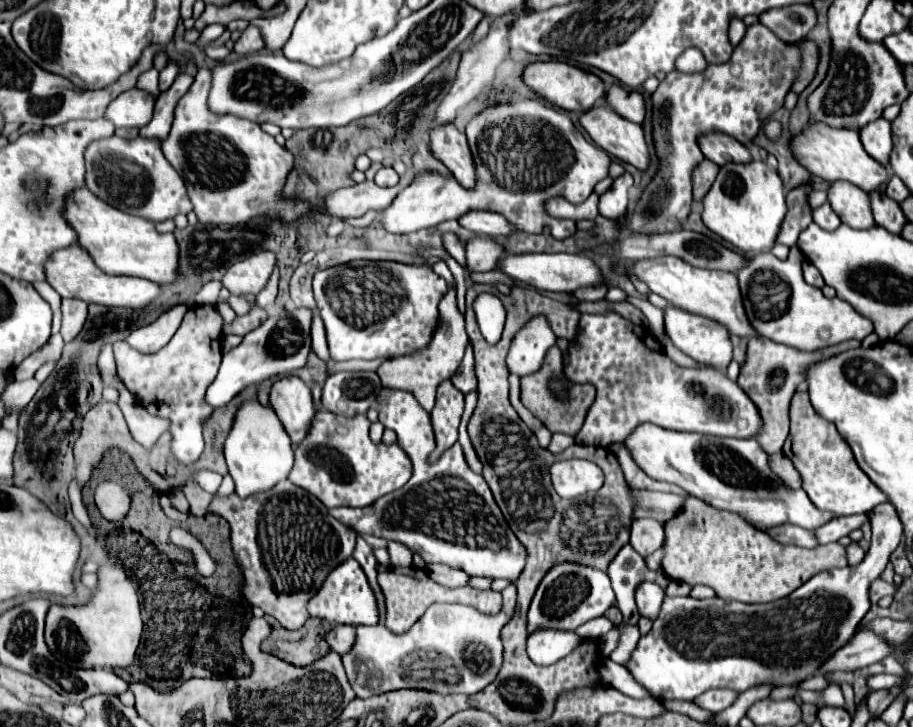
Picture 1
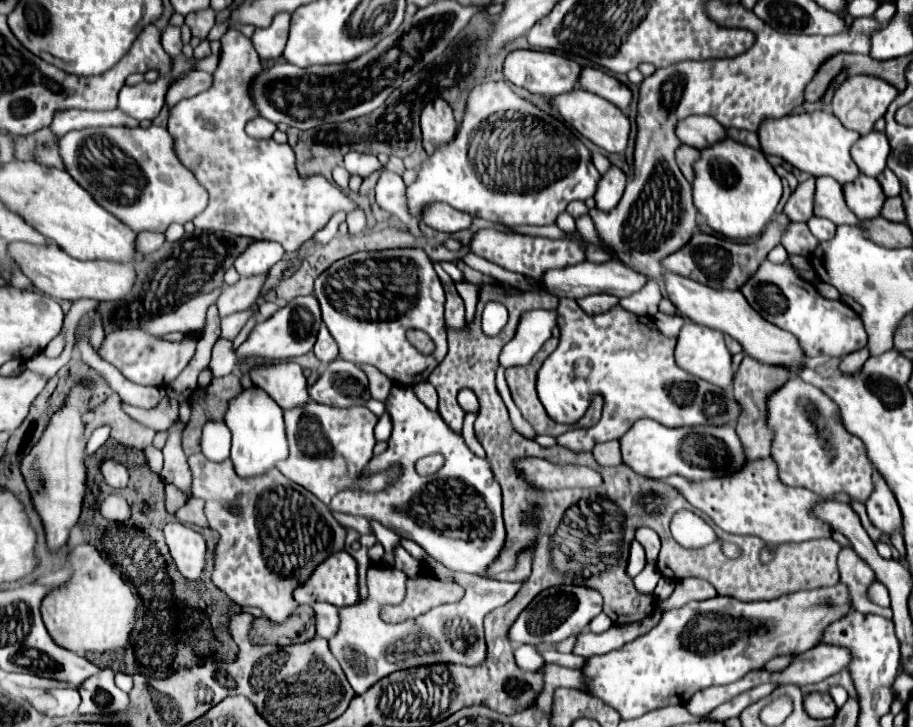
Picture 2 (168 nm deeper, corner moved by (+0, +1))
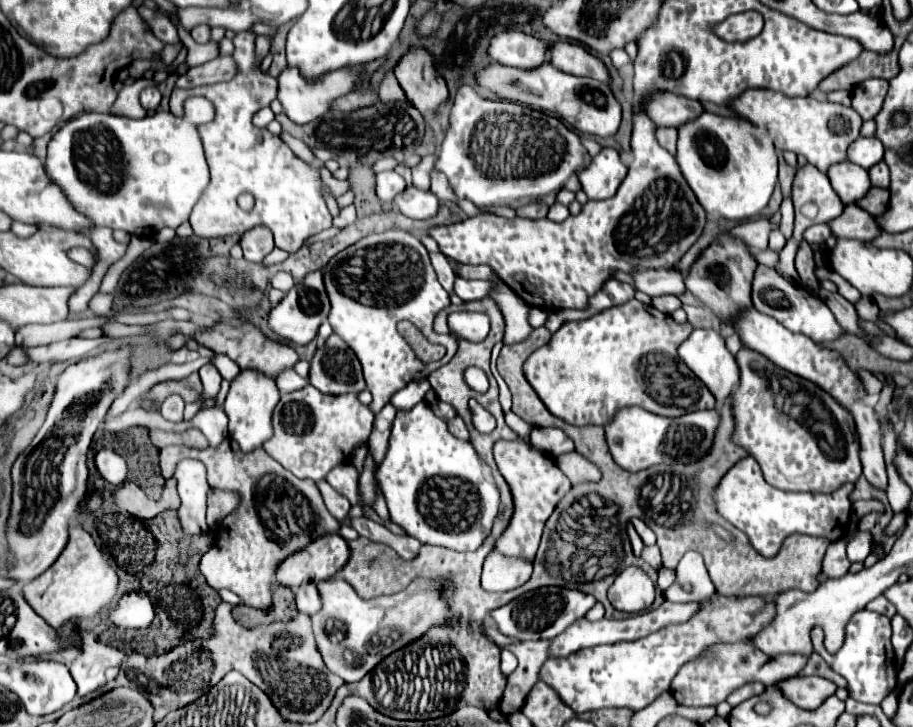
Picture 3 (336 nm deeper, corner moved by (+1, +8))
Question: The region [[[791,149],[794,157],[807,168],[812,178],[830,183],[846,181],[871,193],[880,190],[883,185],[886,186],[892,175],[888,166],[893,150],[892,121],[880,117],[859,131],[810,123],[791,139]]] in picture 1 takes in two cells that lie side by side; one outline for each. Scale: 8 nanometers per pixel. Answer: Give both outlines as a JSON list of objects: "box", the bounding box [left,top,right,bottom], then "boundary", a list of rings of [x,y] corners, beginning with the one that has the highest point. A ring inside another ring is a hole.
[{"box":[859,117,893,165],"boundary":[[[884,117],[877,118],[859,130],[863,150],[877,163],[889,165],[889,156],[893,150],[892,121]]]},{"box":[791,123,892,193],"boundary":[[[810,123],[791,139],[791,149],[794,157],[807,168],[811,177],[820,181],[846,181],[871,193],[886,186],[892,175],[889,166],[877,163],[876,159],[863,150],[860,134],[856,129],[839,129],[823,123]]]}]

